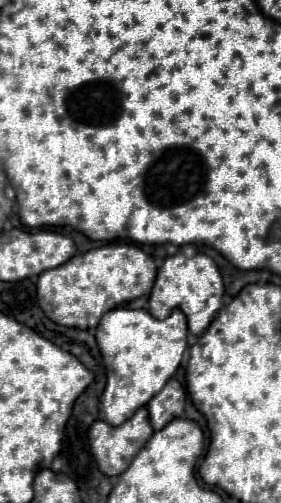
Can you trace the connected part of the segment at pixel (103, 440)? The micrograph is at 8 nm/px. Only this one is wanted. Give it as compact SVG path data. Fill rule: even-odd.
M139 408L127 422L123 422L121 426L109 426L103 420L93 422L93 426L89 428L89 444L91 444L91 454L97 460L97 466L103 474L107 476L119 476L129 462L135 458L135 454L141 450L141 446L145 446L145 442L151 438L153 428L149 422L149 412L147 408Z

